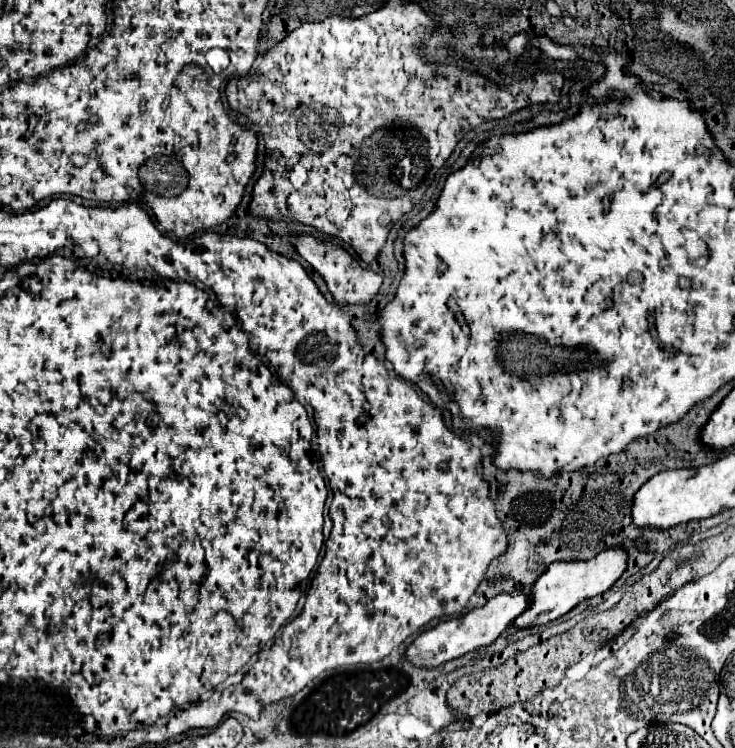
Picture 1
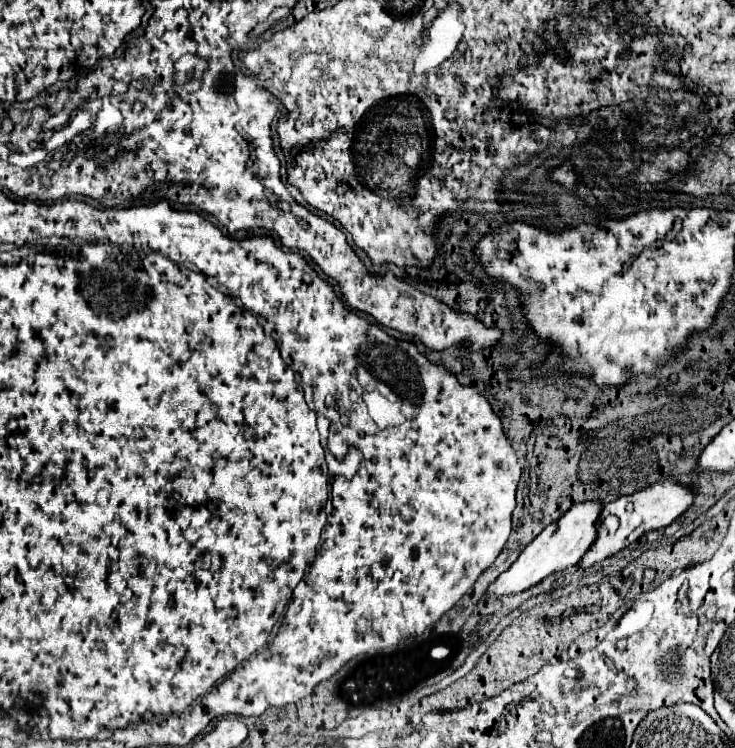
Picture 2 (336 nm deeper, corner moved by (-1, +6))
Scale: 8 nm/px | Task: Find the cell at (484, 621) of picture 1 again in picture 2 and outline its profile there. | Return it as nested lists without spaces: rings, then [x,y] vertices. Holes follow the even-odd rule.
[[[584,501],[584,503],[574,503],[570,511],[566,511],[558,521],[550,523],[548,527],[542,529],[542,533],[528,543],[528,547],[520,553],[520,557],[512,563],[508,571],[498,575],[498,579],[488,587],[488,593],[494,595],[508,595],[508,593],[520,593],[530,589],[532,585],[540,583],[544,577],[562,571],[566,567],[576,565],[584,553],[590,549],[596,537],[596,521],[602,511],[600,501]]]

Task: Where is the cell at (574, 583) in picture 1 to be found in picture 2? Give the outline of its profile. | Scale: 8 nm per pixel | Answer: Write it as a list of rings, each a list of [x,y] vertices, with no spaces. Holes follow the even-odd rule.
[[[668,477],[666,481],[656,481],[654,485],[642,489],[640,493],[634,493],[630,497],[620,497],[616,499],[614,503],[608,503],[604,505],[601,514],[599,515],[596,527],[598,531],[598,537],[596,541],[592,543],[592,547],[588,549],[588,553],[582,557],[582,561],[578,563],[582,569],[586,567],[592,567],[594,563],[598,561],[604,561],[606,557],[618,553],[620,549],[628,547],[632,541],[636,541],[640,535],[648,533],[648,531],[654,531],[658,527],[668,527],[672,521],[676,521],[690,505],[694,503],[694,491],[678,481],[674,481],[674,477]],[[608,515],[616,515],[620,525],[616,529],[616,533],[609,535],[603,527],[603,521]]]

